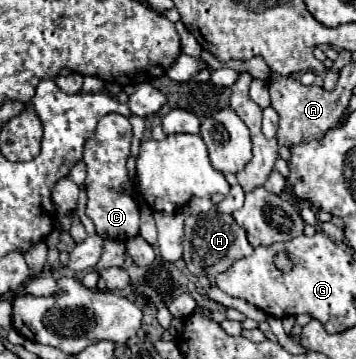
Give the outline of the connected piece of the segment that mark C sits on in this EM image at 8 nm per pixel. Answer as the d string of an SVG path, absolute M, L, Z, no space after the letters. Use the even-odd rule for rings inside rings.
M107 114L99 120L93 138L85 144L83 160L87 164L87 216L95 224L95 232L101 238L113 238L125 242L139 234L139 204L135 198L121 194L121 188L131 180L127 176L125 160L131 154L131 124L121 114Z

